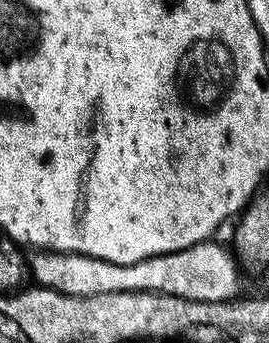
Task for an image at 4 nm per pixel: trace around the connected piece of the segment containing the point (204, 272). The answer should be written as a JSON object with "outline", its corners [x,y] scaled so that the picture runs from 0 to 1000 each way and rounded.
{"outline":[[[807,700],[743,706],[710,723],[680,723],[665,735],[561,746],[546,758],[517,758],[502,770],[428,770],[398,758],[342,752],[320,741],[264,741],[219,729],[138,729],[126,752],[100,764],[100,787],[119,819],[141,834],[178,834],[186,845],[212,845],[227,857],[257,857],[271,869],[335,869],[372,857],[439,857],[442,851],[576,851],[580,857],[632,857],[695,875],[743,880],[844,880],[885,866],[881,843],[896,834],[896,787],[870,732],[848,714],[818,717]]]}

